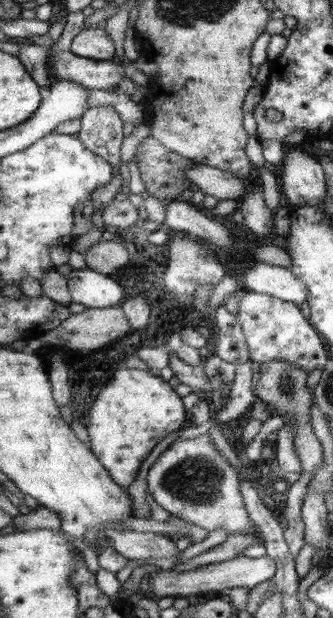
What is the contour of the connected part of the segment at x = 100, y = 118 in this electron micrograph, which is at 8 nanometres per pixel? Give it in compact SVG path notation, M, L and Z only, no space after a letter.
M112 106L92 107L83 113L79 135L91 152L98 153L115 167L125 170L119 155L124 137L123 123Z

